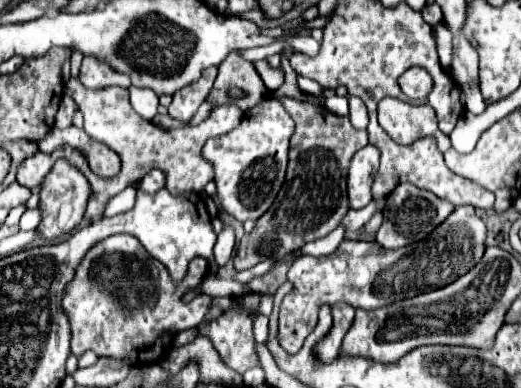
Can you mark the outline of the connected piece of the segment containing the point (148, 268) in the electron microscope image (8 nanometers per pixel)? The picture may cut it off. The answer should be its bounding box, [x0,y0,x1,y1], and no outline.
[62,234,212,366]

